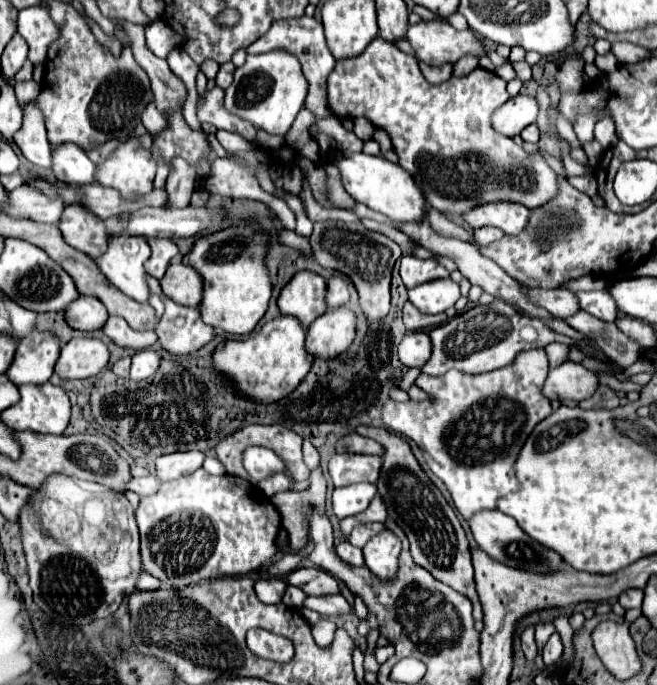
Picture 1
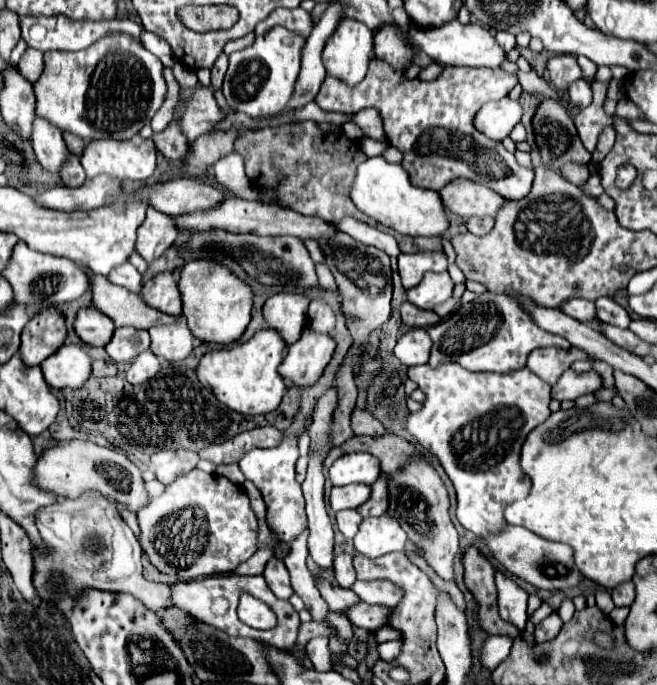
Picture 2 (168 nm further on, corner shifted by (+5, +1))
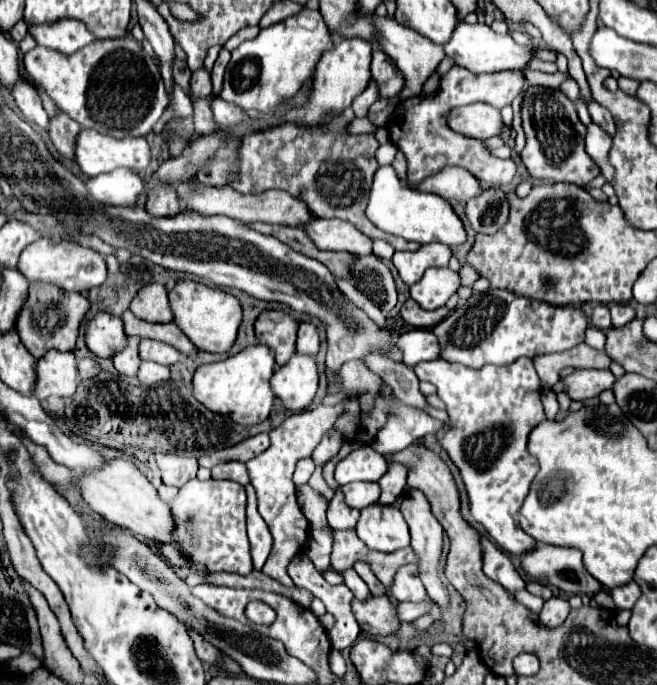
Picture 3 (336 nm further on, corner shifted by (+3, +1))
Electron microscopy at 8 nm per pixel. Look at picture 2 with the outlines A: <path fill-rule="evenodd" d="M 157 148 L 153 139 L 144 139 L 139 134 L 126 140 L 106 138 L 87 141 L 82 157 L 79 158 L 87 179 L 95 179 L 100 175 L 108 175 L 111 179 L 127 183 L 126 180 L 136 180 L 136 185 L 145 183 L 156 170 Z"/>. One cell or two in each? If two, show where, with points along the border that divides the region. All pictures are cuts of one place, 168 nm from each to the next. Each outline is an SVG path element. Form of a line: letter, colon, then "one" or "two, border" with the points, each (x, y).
A: one

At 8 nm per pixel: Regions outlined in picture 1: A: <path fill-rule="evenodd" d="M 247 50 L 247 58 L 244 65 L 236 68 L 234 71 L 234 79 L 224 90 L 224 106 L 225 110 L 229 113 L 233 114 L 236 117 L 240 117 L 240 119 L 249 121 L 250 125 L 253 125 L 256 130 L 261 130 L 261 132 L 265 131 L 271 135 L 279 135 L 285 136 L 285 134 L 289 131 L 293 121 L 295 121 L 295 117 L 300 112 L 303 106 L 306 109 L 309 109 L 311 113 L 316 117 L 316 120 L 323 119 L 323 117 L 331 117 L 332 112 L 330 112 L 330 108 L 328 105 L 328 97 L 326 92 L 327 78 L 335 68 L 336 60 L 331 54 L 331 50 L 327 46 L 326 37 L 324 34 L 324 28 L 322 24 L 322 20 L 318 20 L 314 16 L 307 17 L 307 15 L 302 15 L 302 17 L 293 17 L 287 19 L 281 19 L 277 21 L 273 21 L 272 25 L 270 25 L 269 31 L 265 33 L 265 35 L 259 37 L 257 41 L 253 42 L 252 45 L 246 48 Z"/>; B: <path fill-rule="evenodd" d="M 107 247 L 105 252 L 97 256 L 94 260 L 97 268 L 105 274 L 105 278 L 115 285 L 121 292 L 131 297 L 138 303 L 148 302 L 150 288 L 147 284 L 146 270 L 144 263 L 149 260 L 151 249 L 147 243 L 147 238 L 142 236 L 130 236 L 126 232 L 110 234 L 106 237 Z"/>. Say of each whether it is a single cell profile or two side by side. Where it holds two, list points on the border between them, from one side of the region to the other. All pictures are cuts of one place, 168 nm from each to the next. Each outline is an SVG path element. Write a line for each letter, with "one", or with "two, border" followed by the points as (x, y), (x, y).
A: two, border (248, 54), (274, 48), (290, 52), (299, 61), (307, 82), (304, 105)
B: one

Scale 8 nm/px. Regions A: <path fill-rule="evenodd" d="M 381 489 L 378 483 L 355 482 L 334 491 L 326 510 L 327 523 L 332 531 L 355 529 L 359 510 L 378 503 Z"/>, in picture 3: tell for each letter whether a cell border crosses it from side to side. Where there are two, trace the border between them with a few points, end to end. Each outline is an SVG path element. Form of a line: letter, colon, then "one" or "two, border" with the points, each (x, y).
A: two, border (341, 488), (344, 500), (351, 507), (358, 510)

